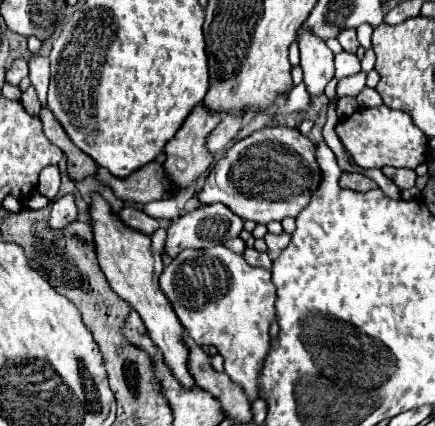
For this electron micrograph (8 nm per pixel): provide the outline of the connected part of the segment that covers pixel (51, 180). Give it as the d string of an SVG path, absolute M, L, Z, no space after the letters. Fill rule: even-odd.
M48 166L48 168L42 170L40 180L38 180L38 190L50 200L56 198L58 190L60 190L60 170L58 170L58 166Z

